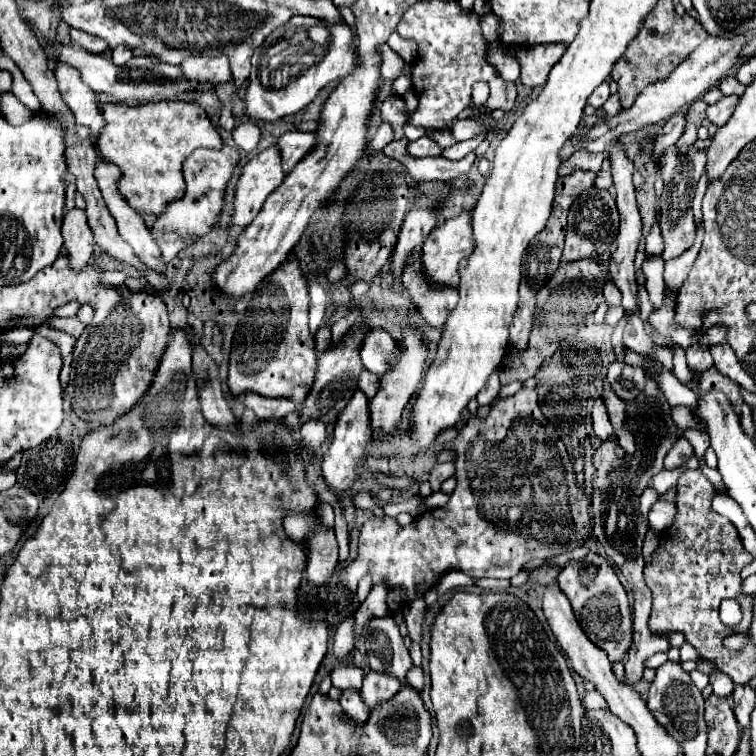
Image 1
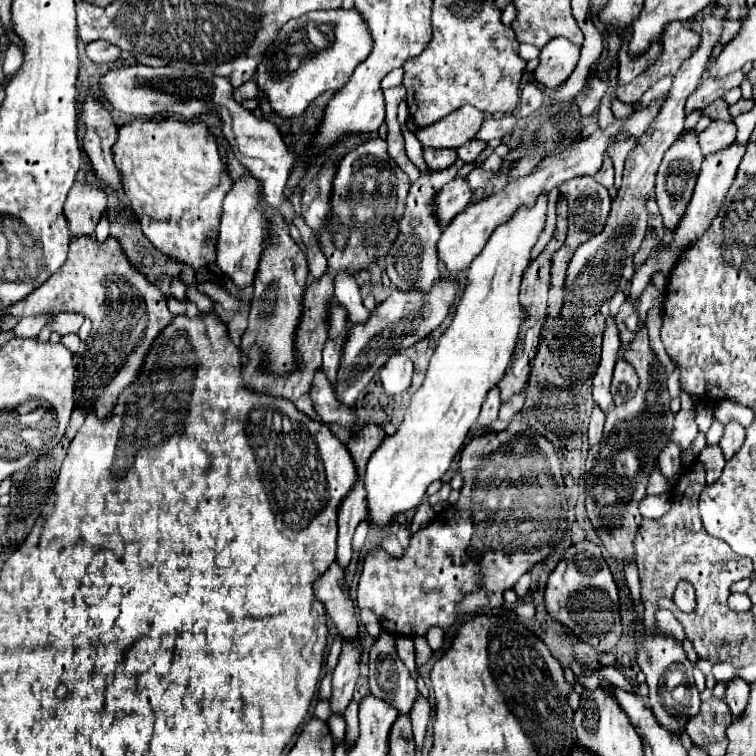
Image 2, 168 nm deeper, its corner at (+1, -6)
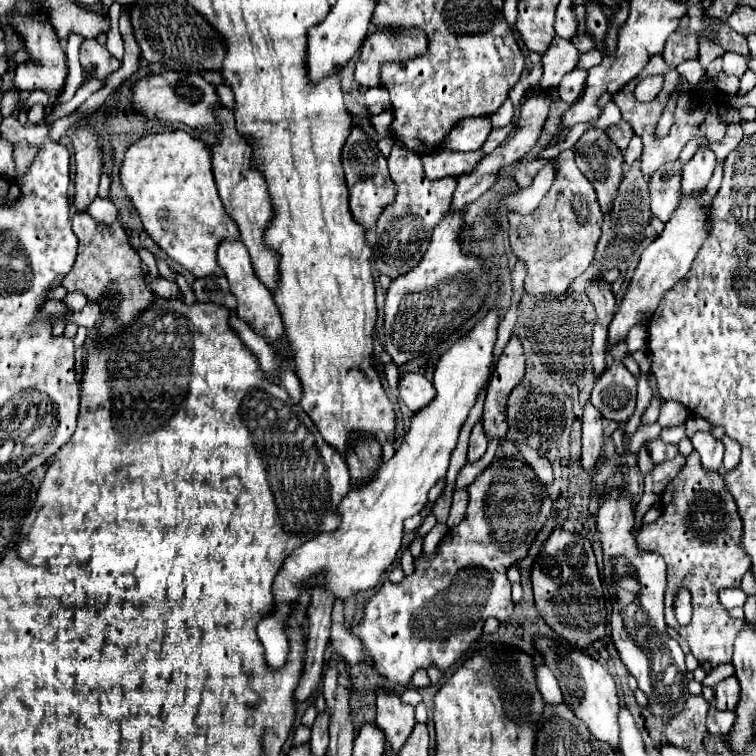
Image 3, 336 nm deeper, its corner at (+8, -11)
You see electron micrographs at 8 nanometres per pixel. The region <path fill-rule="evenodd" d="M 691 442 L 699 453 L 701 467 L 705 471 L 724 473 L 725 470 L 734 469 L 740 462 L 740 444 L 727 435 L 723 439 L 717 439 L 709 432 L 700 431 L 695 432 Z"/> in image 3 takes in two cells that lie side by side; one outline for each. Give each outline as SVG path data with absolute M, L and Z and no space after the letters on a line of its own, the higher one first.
M700 431L695 432L691 437L695 451L699 453L701 467L708 472L724 473L722 464L724 458L724 444L722 439L717 439L711 433Z
M727 435L722 439L724 444L724 458L722 464L725 470L734 469L737 463L740 462L741 447L736 440L728 438Z

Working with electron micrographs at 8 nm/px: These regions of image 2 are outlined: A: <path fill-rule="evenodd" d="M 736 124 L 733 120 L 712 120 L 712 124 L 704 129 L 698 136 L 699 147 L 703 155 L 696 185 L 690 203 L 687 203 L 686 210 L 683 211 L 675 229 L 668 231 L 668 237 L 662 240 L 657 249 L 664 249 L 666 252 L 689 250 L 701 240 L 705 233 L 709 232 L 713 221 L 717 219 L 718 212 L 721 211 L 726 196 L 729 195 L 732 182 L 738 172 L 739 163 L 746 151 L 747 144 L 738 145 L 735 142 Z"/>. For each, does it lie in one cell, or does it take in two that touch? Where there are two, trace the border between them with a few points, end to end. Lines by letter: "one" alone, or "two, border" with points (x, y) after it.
A: two, border (735, 142), (725, 149), (718, 150), (703, 158)

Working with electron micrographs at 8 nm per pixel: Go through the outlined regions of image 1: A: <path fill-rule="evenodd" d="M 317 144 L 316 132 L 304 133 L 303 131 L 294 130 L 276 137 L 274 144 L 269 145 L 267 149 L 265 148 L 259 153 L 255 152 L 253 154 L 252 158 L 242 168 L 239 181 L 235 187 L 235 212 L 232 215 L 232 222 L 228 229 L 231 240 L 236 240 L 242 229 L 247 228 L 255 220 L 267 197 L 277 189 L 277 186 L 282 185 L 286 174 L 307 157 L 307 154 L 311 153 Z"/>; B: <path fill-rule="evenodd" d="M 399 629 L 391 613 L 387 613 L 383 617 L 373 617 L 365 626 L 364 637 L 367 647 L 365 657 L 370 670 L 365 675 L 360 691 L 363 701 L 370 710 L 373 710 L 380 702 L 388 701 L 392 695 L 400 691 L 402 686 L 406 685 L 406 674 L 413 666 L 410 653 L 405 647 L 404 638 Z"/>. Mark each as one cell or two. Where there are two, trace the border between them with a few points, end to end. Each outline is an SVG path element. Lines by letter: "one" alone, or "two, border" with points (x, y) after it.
A: two, border (274, 144), (280, 150), (282, 169), (286, 173)
B: two, border (370, 669), (391, 672), (402, 685)

